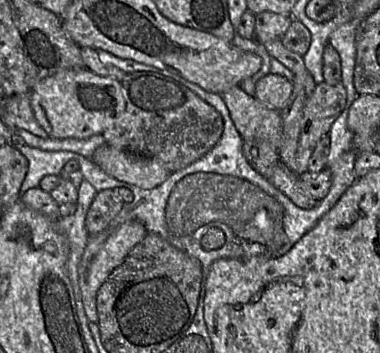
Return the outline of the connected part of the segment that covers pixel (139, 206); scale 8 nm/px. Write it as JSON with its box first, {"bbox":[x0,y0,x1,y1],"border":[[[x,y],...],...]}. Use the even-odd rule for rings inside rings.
{"bbox":[18,19,363,324],"border":[[[353,19],[340,25],[329,37],[329,44],[338,52],[341,59],[342,82],[346,88],[347,102],[345,109],[332,124],[330,151],[327,168],[332,175],[332,184],[328,194],[311,209],[296,206],[284,193],[274,187],[265,177],[255,171],[243,154],[243,139],[230,117],[228,108],[221,94],[204,90],[199,85],[184,78],[178,79],[198,97],[215,108],[223,118],[224,129],[219,142],[204,157],[188,167],[171,173],[161,185],[153,189],[142,189],[122,182],[105,173],[91,159],[69,151],[44,151],[27,144],[18,147],[18,151],[28,160],[28,171],[21,186],[21,194],[39,187],[40,181],[47,175],[59,176],[65,164],[75,160],[79,170],[97,192],[105,189],[124,187],[129,189],[134,198],[125,202],[119,213],[102,232],[89,237],[79,263],[79,285],[86,314],[90,322],[98,324],[96,297],[88,285],[90,263],[109,235],[120,225],[136,220],[144,224],[148,233],[155,233],[173,246],[197,258],[204,270],[219,259],[236,259],[244,256],[245,243],[259,243],[270,248],[269,244],[278,233],[284,231],[291,245],[300,240],[316,223],[338,202],[344,192],[357,180],[355,161],[358,153],[353,146],[354,133],[348,128],[348,113],[351,104],[359,96],[354,86],[354,69],[356,64],[356,34],[363,20]],[[207,229],[220,230],[226,237],[226,244],[217,250],[206,250],[201,241]]]}

